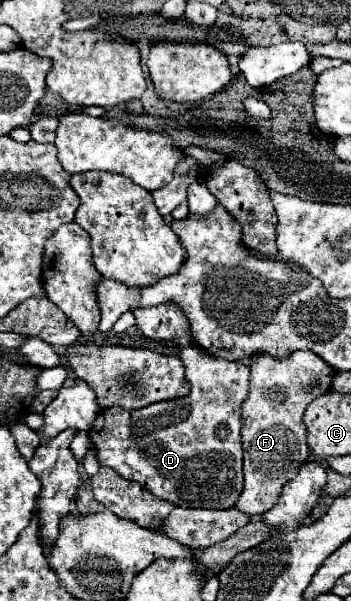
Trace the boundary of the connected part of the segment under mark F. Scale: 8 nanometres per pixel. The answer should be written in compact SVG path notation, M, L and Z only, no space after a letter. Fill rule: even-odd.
M297 351L285 361L273 359L267 353L257 353L251 361L251 393L243 403L241 427L245 487L237 501L237 509L255 517L275 505L283 485L299 471L301 463L309 459L303 413L313 399L325 395L331 389L335 371L329 369L321 357L309 351ZM271 387L281 387L287 393L287 401L273 401L267 395Z

